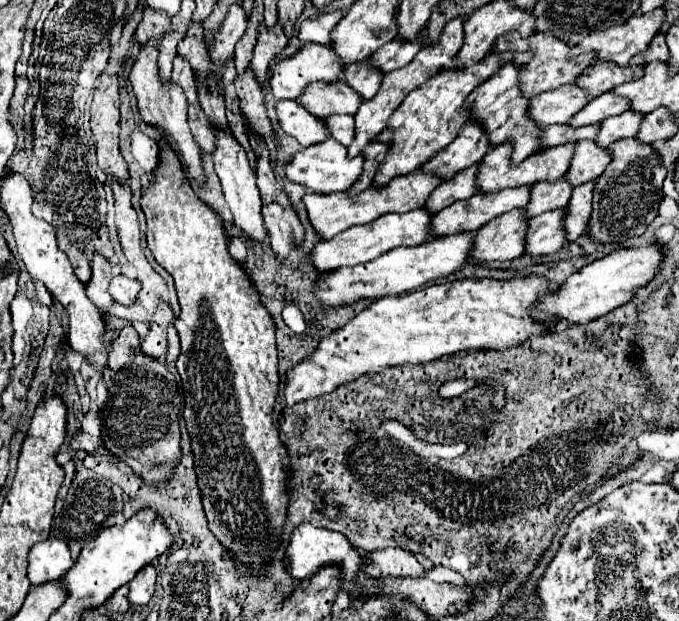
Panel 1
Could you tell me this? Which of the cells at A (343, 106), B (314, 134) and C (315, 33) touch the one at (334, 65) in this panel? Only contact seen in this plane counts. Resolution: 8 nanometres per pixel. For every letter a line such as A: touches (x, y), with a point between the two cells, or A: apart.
A: touches (317, 83)
B: touches (287, 99)
C: touches (319, 43)

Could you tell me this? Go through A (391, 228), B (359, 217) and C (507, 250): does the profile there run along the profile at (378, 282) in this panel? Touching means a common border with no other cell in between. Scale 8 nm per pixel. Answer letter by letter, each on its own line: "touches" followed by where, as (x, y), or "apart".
A: touches (384, 252)
B: apart
C: touches (474, 244)

